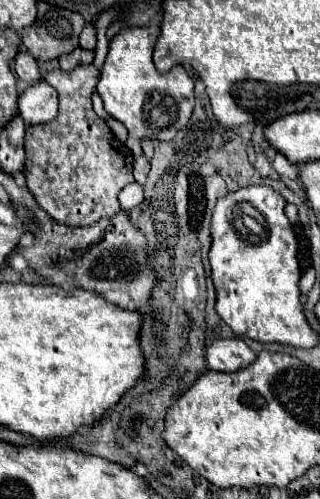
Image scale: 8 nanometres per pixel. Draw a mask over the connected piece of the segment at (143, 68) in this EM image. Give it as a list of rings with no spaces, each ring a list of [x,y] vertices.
[[[123,28],[109,44],[109,54],[103,66],[97,92],[103,98],[105,112],[121,122],[129,138],[125,146],[133,156],[141,156],[141,138],[153,138],[159,142],[169,142],[183,130],[193,116],[193,80],[183,66],[175,66],[167,74],[157,72],[153,64],[153,46],[159,36],[159,28]]]

